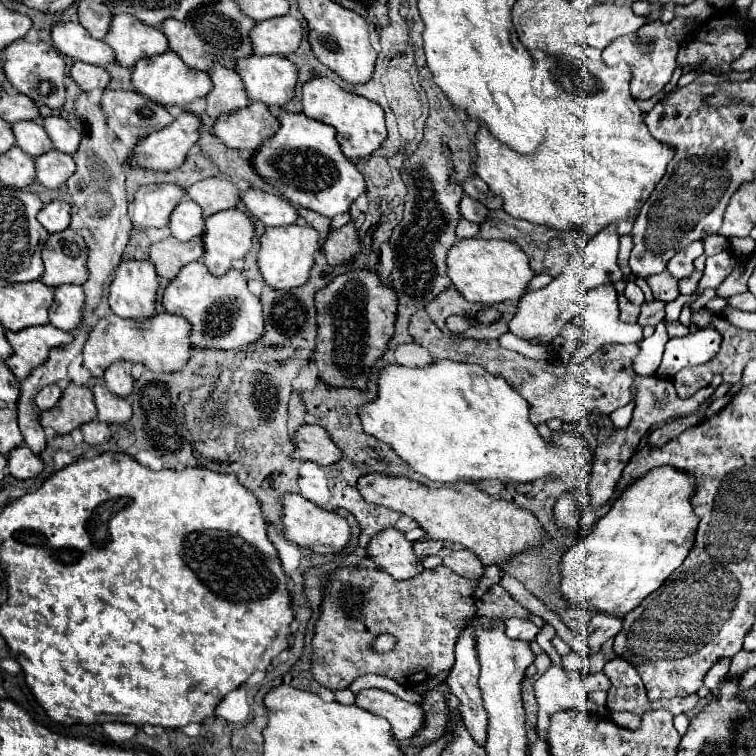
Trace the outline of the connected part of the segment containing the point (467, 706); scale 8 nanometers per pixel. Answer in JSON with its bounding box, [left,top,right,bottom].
[446,618,506,744]

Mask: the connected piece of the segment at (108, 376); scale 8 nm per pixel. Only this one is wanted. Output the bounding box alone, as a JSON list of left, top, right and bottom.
[104,362,134,396]

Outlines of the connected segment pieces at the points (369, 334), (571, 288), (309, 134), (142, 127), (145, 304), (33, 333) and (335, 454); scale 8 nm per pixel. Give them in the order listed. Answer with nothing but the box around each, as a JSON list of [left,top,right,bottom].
[[314,268,398,388],[508,224,622,342],[252,112,366,218],[100,90,172,150],[108,260,158,318],[4,324,72,380],[292,424,342,466]]

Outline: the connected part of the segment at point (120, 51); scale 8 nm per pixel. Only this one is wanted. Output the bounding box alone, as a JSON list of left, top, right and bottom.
[104,14,168,68]

